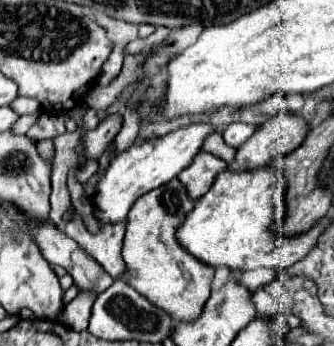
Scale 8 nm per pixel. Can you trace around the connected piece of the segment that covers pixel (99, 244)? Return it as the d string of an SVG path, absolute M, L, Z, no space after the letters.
M75 216L65 226L65 234L69 238L73 238L75 242L79 242L79 246L83 246L83 250L87 254L91 254L103 266L103 270L115 278L115 276L119 276L119 272L125 270L125 264L121 258L125 226L127 226L127 220L117 222L115 226L103 226L99 222L101 230L97 234L93 234L87 230L83 218Z

